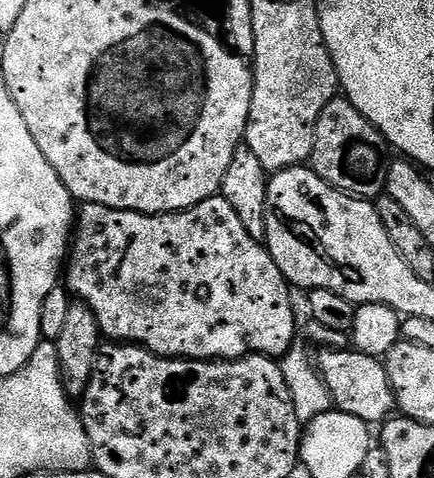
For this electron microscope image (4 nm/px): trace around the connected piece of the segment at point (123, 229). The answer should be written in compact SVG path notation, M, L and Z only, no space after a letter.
M215 196L196 204L187 210L177 210L175 214L137 214L131 210L108 208L104 204L85 203L77 211L72 226L72 241L68 247L68 261L64 266L64 282L71 295L77 301L86 303L98 321L103 339L114 344L133 344L151 350L162 358L184 358L208 362L211 360L233 360L245 358L248 354L267 354L275 360L290 351L295 345L294 338L294 302L290 299L292 287L286 277L276 268L269 250L259 239L248 236L248 228L240 224L240 216L228 200Z

